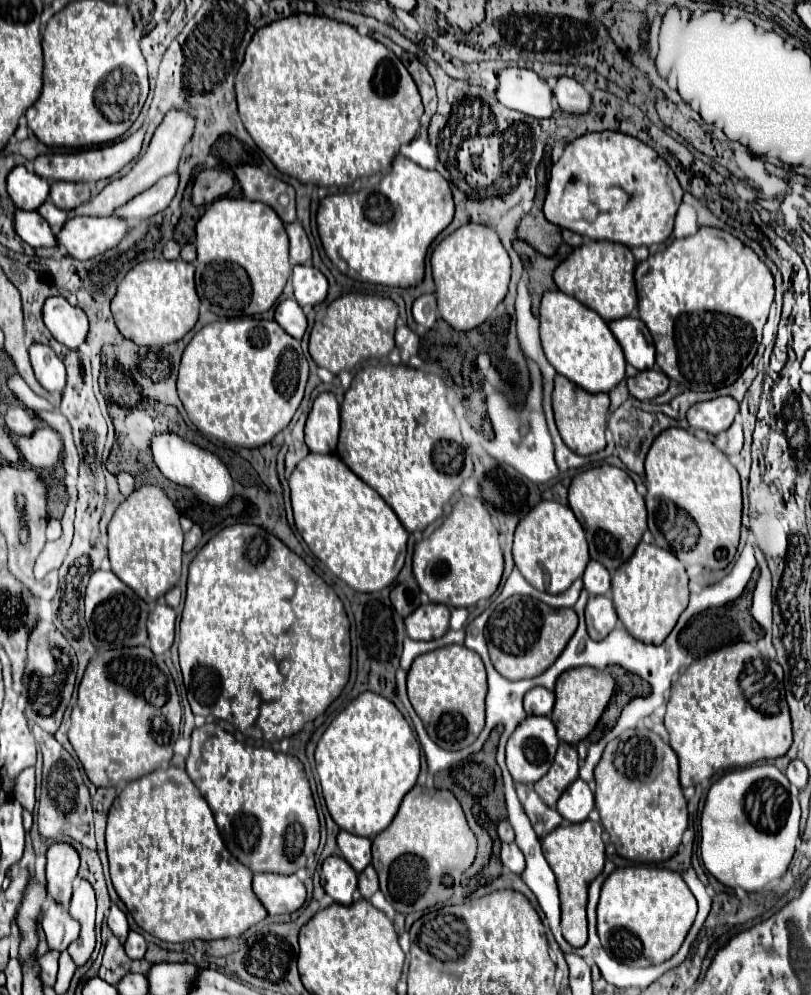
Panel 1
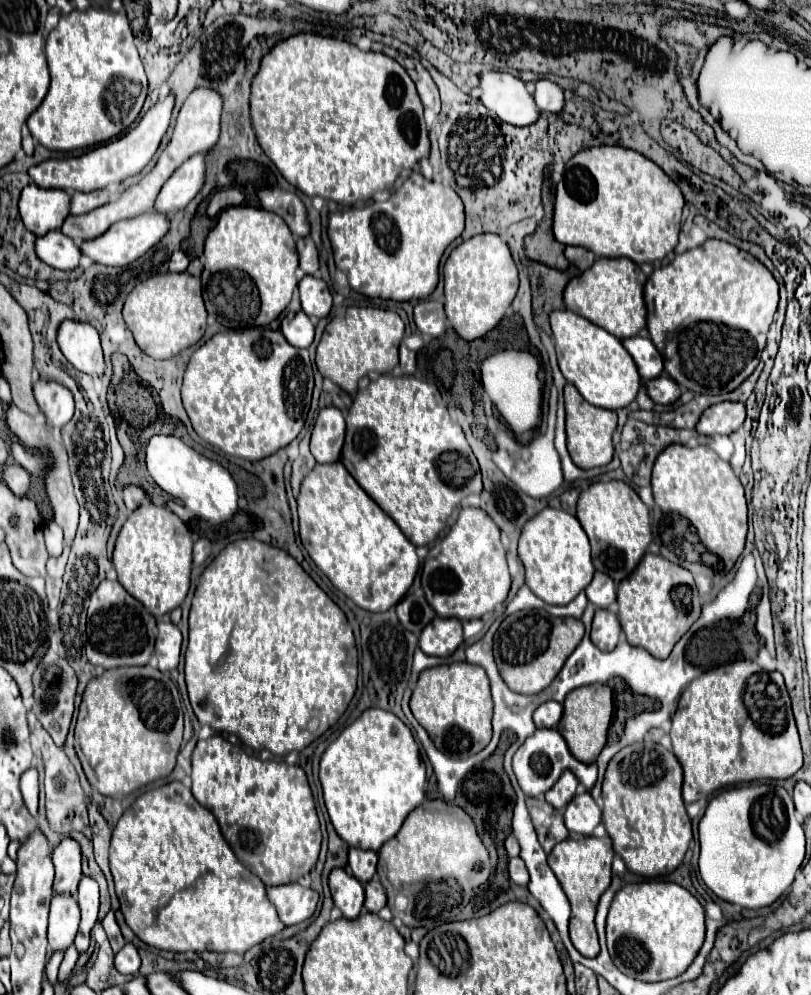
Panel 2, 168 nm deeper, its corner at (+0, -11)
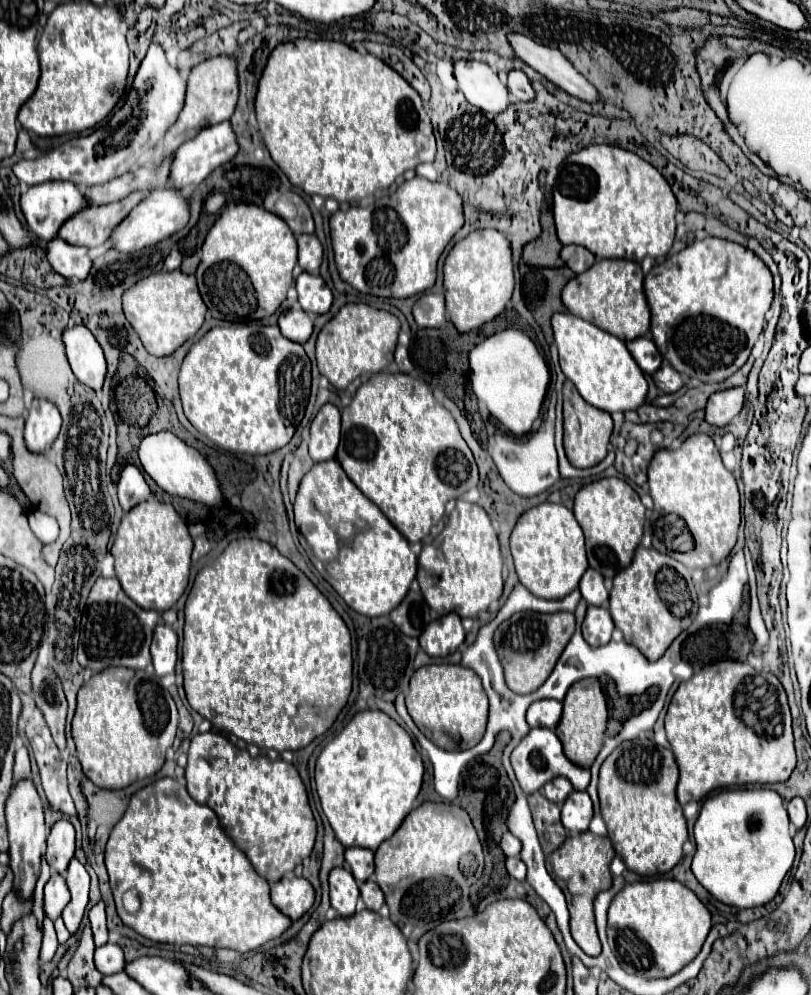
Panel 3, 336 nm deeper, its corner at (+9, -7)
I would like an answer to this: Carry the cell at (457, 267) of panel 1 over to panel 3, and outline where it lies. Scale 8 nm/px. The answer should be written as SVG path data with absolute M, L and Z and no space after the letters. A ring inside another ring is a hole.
M487 228L475 230L457 242L443 264L443 284L447 314L459 332L469 332L485 322L491 322L505 310L515 286L511 244L507 236Z

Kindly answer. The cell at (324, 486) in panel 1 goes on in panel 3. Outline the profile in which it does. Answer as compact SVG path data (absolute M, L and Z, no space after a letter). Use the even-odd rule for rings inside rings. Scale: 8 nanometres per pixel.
M337 460L317 462L299 484L295 524L309 544L309 560L355 612L375 618L395 610L417 574L417 556L393 524L351 484ZM355 526L361 530L355 534ZM359 550L359 552L357 552Z

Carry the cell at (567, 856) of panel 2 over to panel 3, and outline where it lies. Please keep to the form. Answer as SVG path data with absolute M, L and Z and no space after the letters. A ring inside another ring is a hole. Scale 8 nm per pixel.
M583 832L583 834L571 834L565 840L565 844L547 858L547 870L553 876L553 880L559 884L559 888L563 890L569 902L573 940L589 956L599 956L601 952L601 942L595 928L593 900L599 892L603 892L605 888L611 888L613 884L613 874L609 870L613 856L615 856L615 850L607 836L595 836L593 832Z

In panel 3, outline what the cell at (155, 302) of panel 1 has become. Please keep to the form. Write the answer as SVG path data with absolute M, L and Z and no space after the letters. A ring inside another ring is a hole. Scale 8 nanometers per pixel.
M175 270L151 274L139 280L135 286L131 286L123 294L123 312L135 328L135 332L139 334L147 352L155 356L167 356L197 334L205 320L207 306L199 296L195 276L187 276L181 270Z

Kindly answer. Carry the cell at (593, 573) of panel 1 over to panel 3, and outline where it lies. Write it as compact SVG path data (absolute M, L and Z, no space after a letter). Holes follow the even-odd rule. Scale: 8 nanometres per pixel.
M587 568L587 572L583 574L583 578L579 582L579 590L581 590L583 598L587 600L587 604L603 606L609 600L609 592L603 584L603 576L599 572L595 572L593 568Z

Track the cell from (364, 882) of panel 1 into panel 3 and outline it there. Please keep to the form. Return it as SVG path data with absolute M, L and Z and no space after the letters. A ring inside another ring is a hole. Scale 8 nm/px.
M371 878L371 880L367 880L367 882L361 884L361 898L363 898L365 906L367 906L369 910L375 910L375 912L385 904L383 892L381 892L379 884L375 882L375 878Z

